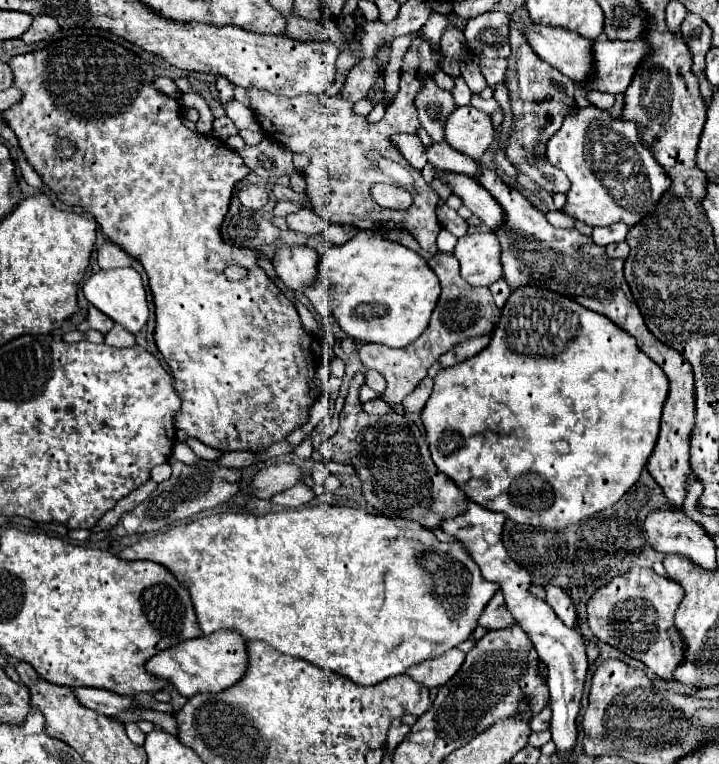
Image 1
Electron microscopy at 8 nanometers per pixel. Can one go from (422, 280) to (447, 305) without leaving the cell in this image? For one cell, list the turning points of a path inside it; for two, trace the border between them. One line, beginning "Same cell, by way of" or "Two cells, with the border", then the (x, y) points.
Two cells, with the border (409, 344), (415, 342), (424, 333), (424, 330), (428, 328), (434, 308), (440, 299), (440, 281), (436, 276), (436, 272), (430, 268), (427, 260)

